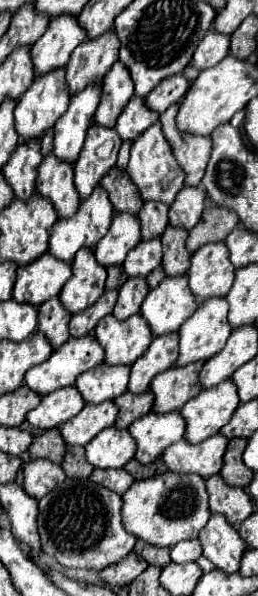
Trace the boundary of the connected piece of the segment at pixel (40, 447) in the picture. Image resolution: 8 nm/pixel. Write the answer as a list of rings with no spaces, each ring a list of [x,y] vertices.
[[[49,428],[33,440],[33,444],[21,456],[21,460],[27,462],[33,458],[47,458],[55,464],[61,464],[61,460],[65,456],[65,448],[67,448],[67,444],[65,444],[65,440],[61,440],[61,432],[57,428]]]

